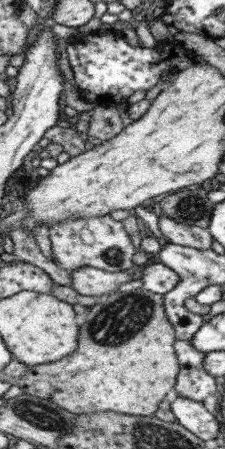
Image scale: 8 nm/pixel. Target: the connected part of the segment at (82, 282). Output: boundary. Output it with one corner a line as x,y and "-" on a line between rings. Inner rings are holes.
78,267
69,272
70,290
82,296
104,296
128,287
130,271
106,272
92,267

